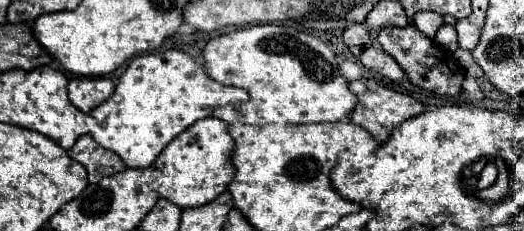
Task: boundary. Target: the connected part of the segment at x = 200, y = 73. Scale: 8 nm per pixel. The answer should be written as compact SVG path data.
M177 49L147 53L129 63L111 99L91 111L91 117L99 127L93 129L91 135L101 147L115 151L127 167L147 167L155 163L157 155L169 145L171 139L195 121L213 115L215 107L243 101L249 101L247 91L211 79L205 67L189 53Z

